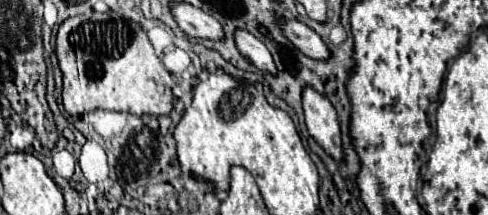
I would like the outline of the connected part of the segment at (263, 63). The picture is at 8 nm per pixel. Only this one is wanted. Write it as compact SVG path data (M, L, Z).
M235 29L235 45L241 51L241 55L255 65L259 71L267 71L267 73L275 73L275 63L271 59L269 49L251 33L247 33L247 29Z

